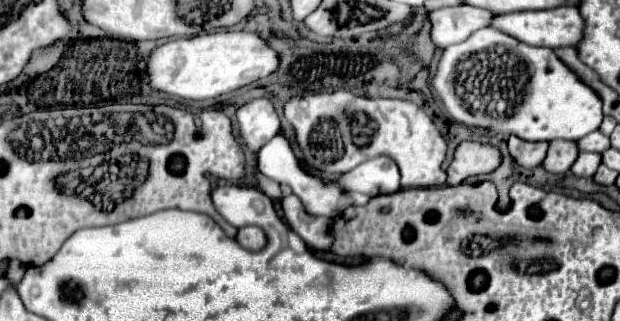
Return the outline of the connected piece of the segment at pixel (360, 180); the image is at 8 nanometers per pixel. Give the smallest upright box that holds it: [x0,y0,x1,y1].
[337,157,401,197]

